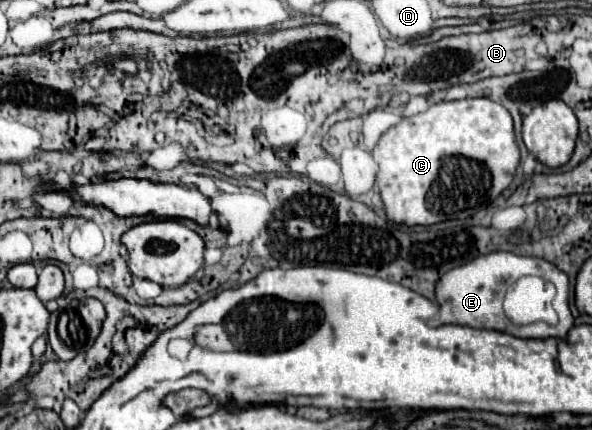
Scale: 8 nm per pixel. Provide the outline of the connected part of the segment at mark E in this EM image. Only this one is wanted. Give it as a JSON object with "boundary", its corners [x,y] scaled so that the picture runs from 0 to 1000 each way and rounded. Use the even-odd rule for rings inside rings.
{"boundary":[[[853,584],[809,593],[799,607],[748,635],[745,649],[735,658],[735,700],[742,705],[742,728],[728,742],[728,756],[762,756],[762,751],[769,751],[769,756],[792,756],[792,760],[802,760],[802,765],[840,765],[840,728],[850,728],[850,714],[846,714],[850,686],[853,686],[856,667],[883,640],[910,640],[914,649],[931,653],[941,667],[934,719],[944,733],[944,751],[938,760],[927,760],[921,751],[890,756],[887,760],[890,788],[924,788],[924,784],[954,788],[961,765],[968,760],[968,737],[965,737],[965,723],[961,723],[961,705],[958,705],[958,686],[961,686],[958,640],[921,602],[883,598],[883,593],[853,588]]]}

